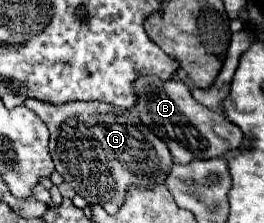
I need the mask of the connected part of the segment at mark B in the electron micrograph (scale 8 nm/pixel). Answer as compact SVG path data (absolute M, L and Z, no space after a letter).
M139 76L139 80L135 80L133 84L135 88L135 96L137 96L137 104L135 110L141 118L141 122L151 128L151 132L155 132L155 136L159 136L165 144L169 144L169 152L173 156L173 162L179 164L189 164L193 160L209 160L209 158L219 158L229 150L239 150L243 146L243 132L229 122L221 112L203 108L203 104L199 104L189 88L179 82L179 80L159 80L157 76Z

